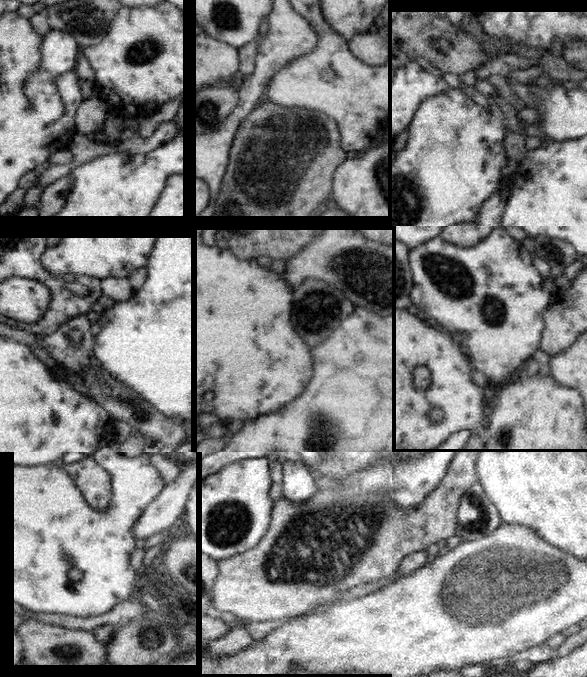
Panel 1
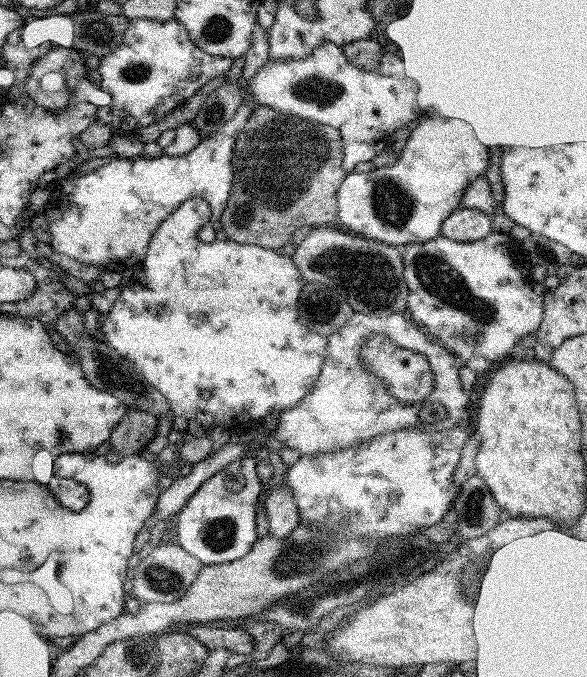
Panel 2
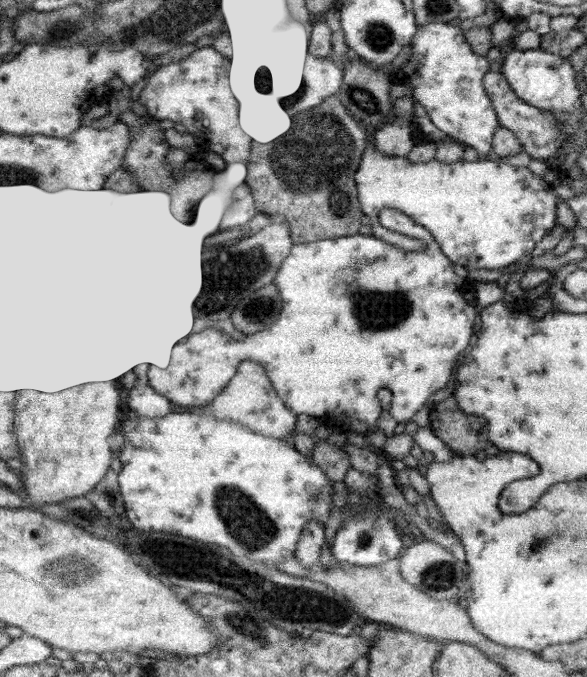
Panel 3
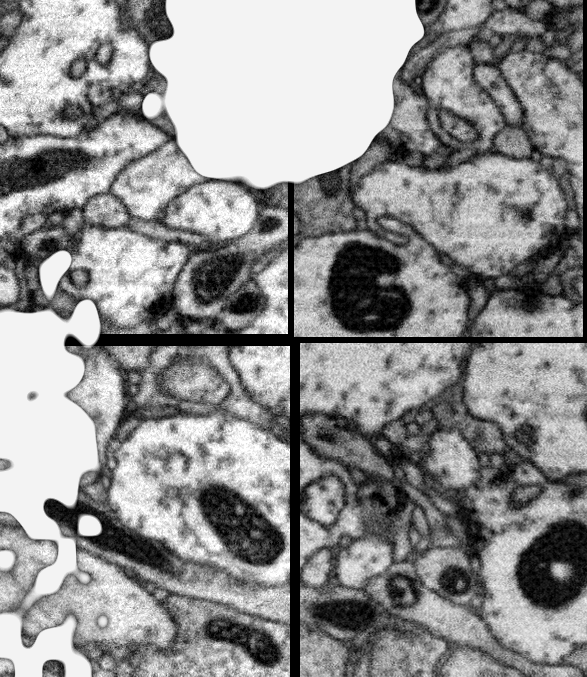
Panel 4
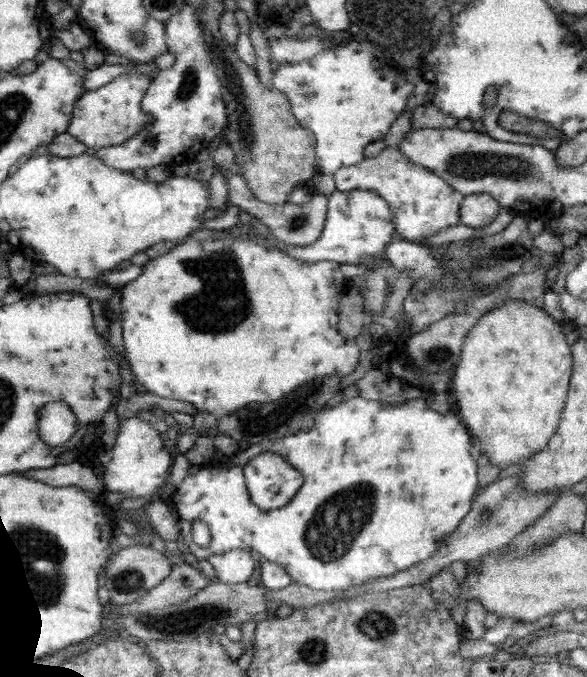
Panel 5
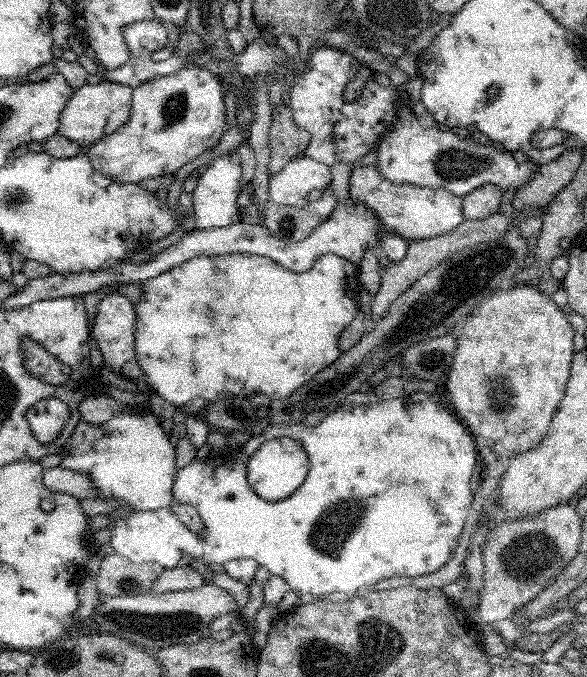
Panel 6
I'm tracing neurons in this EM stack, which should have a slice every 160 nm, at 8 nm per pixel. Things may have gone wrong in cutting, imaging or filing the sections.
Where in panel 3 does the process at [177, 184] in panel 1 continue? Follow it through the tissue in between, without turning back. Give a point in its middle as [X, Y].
[358, 315]

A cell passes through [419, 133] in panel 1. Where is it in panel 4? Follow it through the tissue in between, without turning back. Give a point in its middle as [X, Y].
[221, 210]

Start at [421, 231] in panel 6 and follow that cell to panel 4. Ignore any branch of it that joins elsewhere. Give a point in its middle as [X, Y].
[146, 186]

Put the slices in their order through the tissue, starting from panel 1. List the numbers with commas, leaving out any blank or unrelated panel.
1, 2, 3, 4, 5, 6

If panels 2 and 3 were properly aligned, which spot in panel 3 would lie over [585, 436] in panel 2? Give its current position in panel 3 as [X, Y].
[1, 436]

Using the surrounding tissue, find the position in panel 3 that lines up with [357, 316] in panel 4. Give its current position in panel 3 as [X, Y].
[361, 318]

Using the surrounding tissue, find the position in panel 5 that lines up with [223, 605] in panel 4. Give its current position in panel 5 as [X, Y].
[359, 598]

